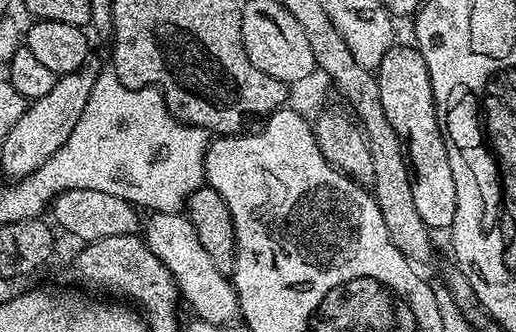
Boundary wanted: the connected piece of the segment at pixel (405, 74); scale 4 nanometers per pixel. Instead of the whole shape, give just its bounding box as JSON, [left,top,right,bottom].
[376,46,456,229]

